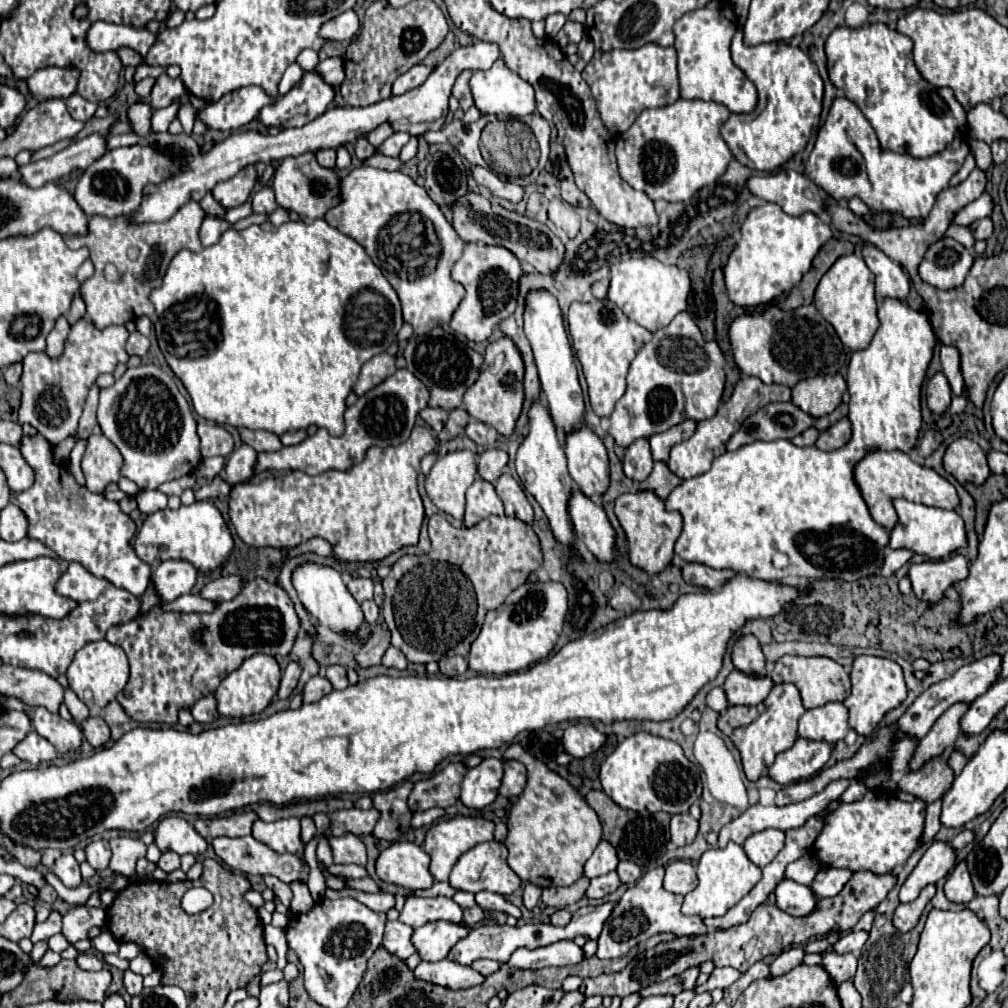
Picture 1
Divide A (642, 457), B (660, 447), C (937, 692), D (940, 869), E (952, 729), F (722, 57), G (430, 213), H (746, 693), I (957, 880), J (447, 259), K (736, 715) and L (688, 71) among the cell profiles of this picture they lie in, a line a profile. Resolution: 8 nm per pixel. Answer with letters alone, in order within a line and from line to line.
A
B
C
D
E
F L
G J
H
I
K

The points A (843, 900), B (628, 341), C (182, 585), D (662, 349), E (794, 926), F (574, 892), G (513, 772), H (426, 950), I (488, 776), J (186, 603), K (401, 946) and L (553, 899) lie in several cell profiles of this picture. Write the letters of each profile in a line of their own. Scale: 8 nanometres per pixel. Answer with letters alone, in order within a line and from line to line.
A E
B
C
D
F L
G
H
I
J
K

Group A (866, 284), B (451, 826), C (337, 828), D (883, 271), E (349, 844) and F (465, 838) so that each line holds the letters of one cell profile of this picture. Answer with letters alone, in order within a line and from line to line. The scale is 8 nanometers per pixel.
A
B F
C
D
E

